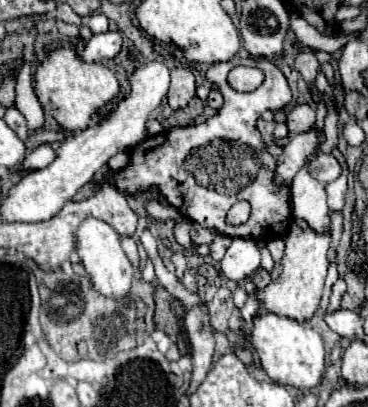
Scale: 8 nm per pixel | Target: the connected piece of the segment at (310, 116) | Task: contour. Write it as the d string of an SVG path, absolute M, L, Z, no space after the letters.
M298 104L294 106L286 116L286 126L292 134L296 132L308 132L316 122L316 110L310 104Z

